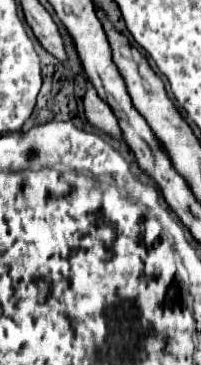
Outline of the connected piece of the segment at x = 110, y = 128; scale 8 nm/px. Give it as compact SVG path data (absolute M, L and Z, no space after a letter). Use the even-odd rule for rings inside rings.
M91 84L87 86L87 94L85 94L83 102L85 102L87 120L89 120L93 126L105 130L105 132L111 134L113 138L119 138L119 140L123 138L123 136L121 136L121 130L119 130L119 126L117 126L115 114L113 114L111 108L97 96L97 92L93 90Z

